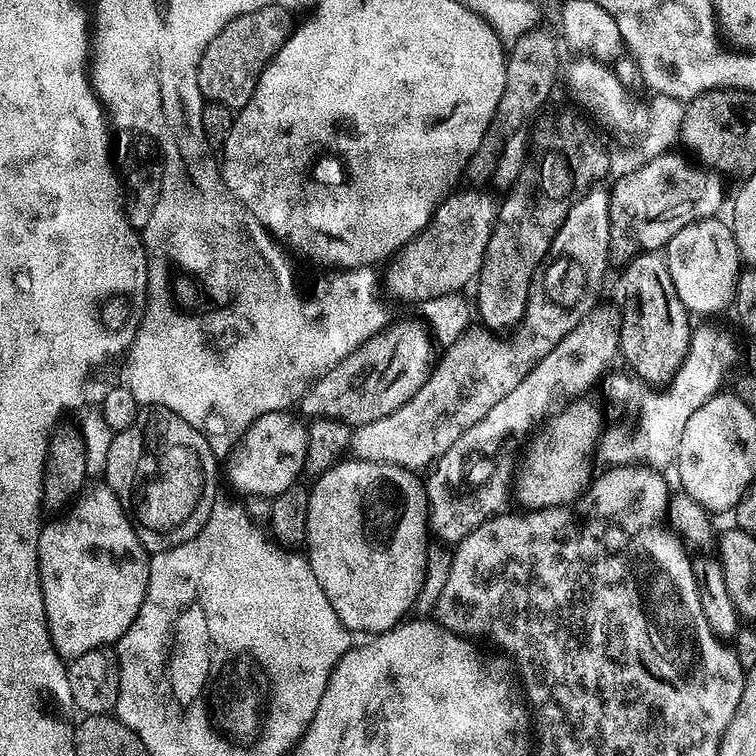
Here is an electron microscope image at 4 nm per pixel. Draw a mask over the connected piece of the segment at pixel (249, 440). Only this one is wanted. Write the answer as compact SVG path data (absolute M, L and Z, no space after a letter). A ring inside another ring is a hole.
M291 411L267 412L262 414L242 434L235 448L227 457L228 480L240 491L249 496L273 497L282 494L290 485L301 479L306 460L308 429Z

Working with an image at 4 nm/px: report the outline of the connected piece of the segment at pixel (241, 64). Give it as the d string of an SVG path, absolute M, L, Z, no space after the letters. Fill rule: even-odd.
M270 2L256 12L234 18L234 22L227 24L218 34L218 38L214 38L214 42L210 42L202 54L202 62L198 66L198 86L205 101L221 104L229 110L246 107L258 86L258 78L262 78L262 70L266 70L266 66L276 57L276 51L284 45L293 27L294 20L288 9L275 8Z

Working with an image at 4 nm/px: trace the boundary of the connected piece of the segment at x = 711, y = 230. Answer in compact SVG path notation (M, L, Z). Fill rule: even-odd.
M713 218L682 226L662 249L662 255L672 284L672 295L685 312L693 317L712 316L731 305L742 261L732 229L725 221L723 224L720 218Z

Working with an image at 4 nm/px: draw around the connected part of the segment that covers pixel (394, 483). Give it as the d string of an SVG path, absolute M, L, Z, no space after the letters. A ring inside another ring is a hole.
M355 458L341 459L326 474L315 477L308 493L308 513L306 514L306 559L310 570L314 570L314 578L318 578L318 586L322 586L322 594L330 598L330 606L334 606L334 614L347 626L349 632L359 634L379 634L388 632L395 628L397 624L413 609L413 603L420 590L421 580L425 573L426 555L424 556L424 528L426 532L426 508L422 501L422 488L411 471L406 468L399 468L393 464L379 464L378 462L366 462Z

